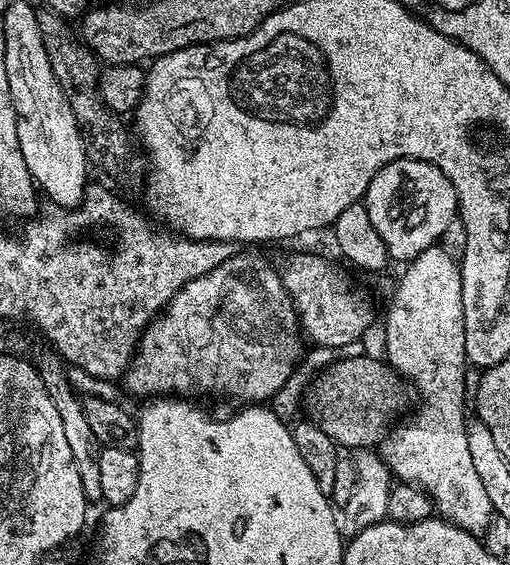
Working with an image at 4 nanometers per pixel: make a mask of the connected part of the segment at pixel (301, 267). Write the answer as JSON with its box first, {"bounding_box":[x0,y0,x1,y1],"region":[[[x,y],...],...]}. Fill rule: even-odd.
{"bounding_box":[277,253,374,349],"region":[[[294,253],[283,265],[277,266],[286,293],[298,311],[298,324],[305,340],[326,349],[342,349],[360,340],[374,321],[373,303],[354,289],[349,275],[341,269],[343,266],[335,261],[314,253]]]}

